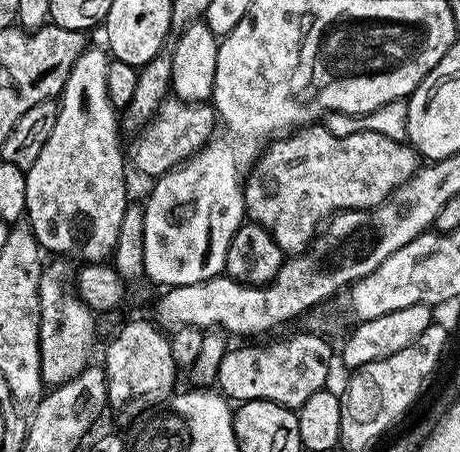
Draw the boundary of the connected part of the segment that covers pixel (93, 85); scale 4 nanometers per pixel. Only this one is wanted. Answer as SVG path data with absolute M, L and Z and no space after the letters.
M87 46L81 54L76 58L76 62L72 66L68 74L60 95L57 97L58 113L56 114L56 122L52 126L52 134L48 134L48 138L44 142L44 147L40 149L40 154L36 158L36 162L32 162L30 168L25 169L26 174L26 215L28 227L38 239L38 247L47 253L53 254L58 258L71 258L75 256L78 262L88 264L101 264L109 261L114 255L114 247L116 246L116 238L120 235L120 222L124 219L124 210L128 203L126 197L126 168L128 172L128 160L124 155L124 144L118 141L118 132L120 133L120 116L112 106L112 102L108 98L108 66L110 60L107 53L101 47Z

